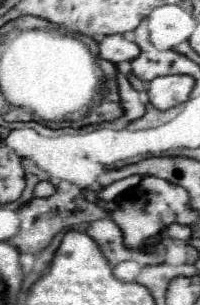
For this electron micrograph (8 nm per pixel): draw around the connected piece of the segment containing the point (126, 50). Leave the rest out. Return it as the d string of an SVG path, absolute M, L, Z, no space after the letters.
M107 35L99 43L99 57L111 63L129 61L129 59L135 59L137 55L139 55L139 47L133 41L125 39L123 35Z

